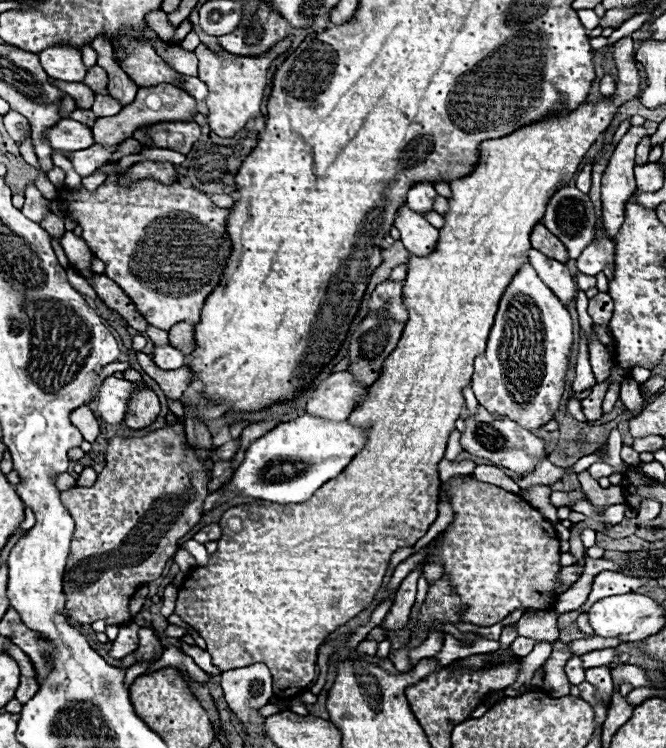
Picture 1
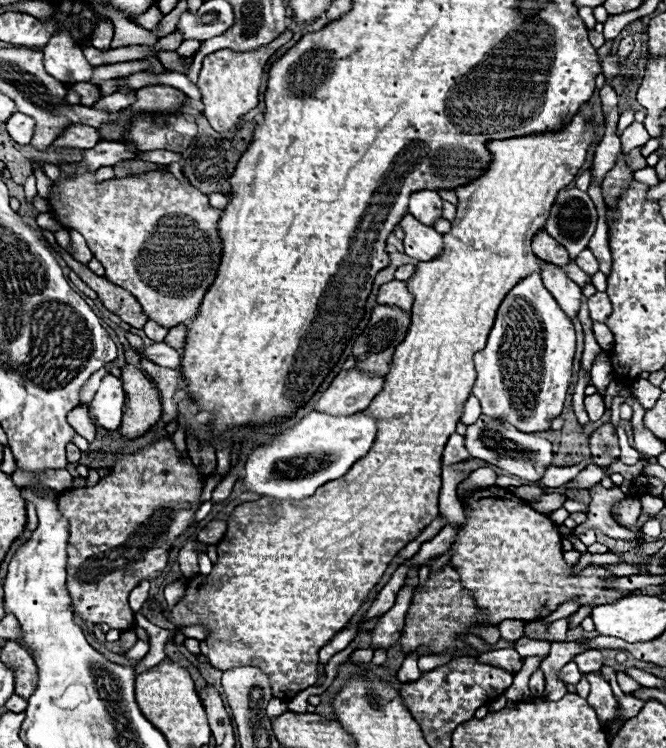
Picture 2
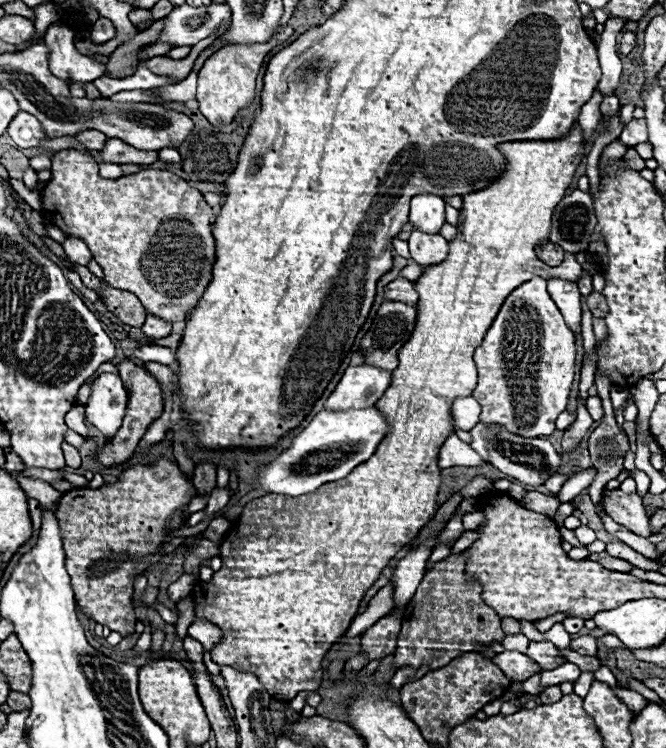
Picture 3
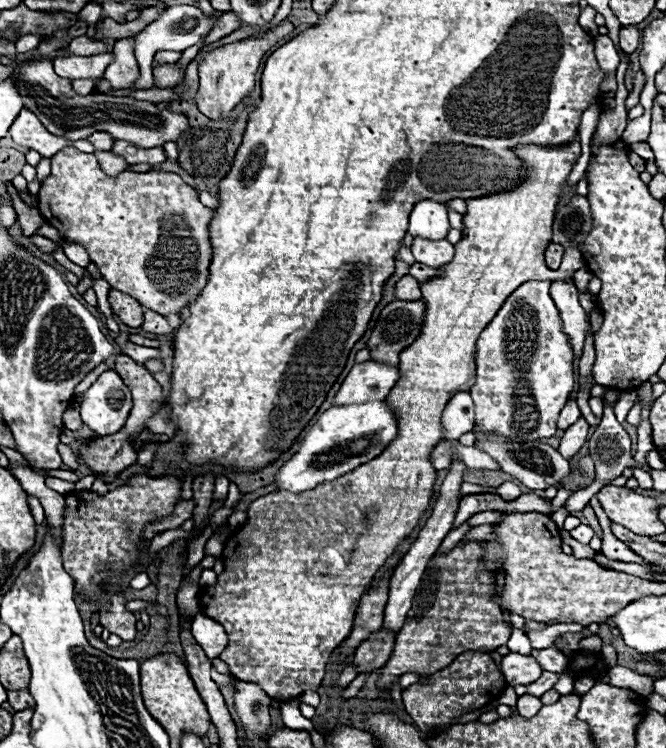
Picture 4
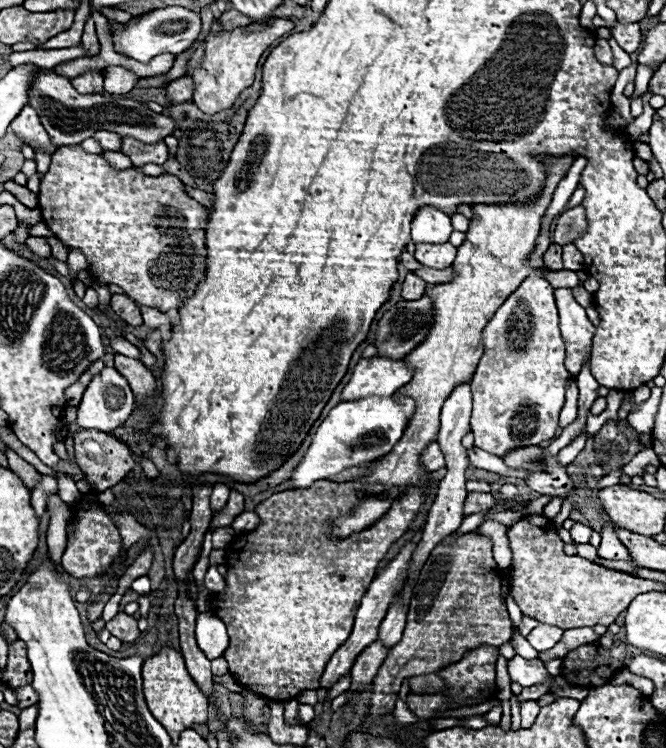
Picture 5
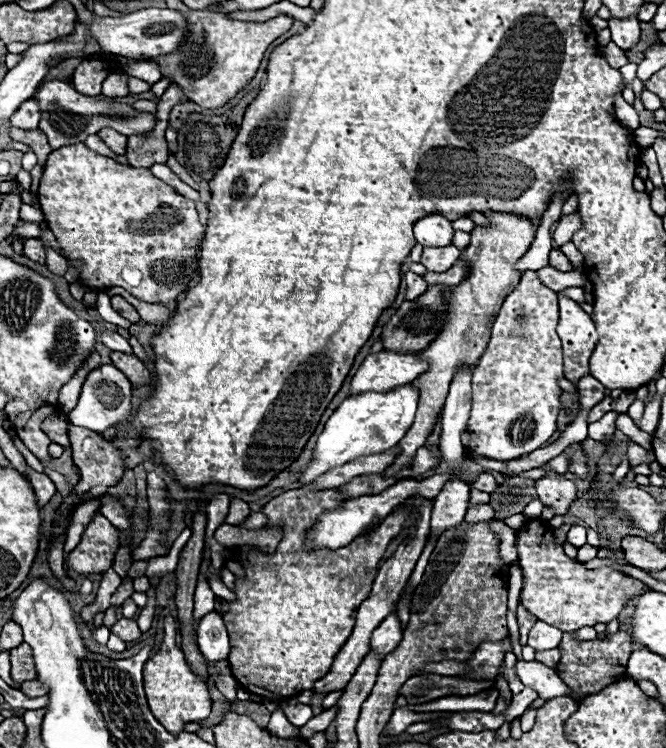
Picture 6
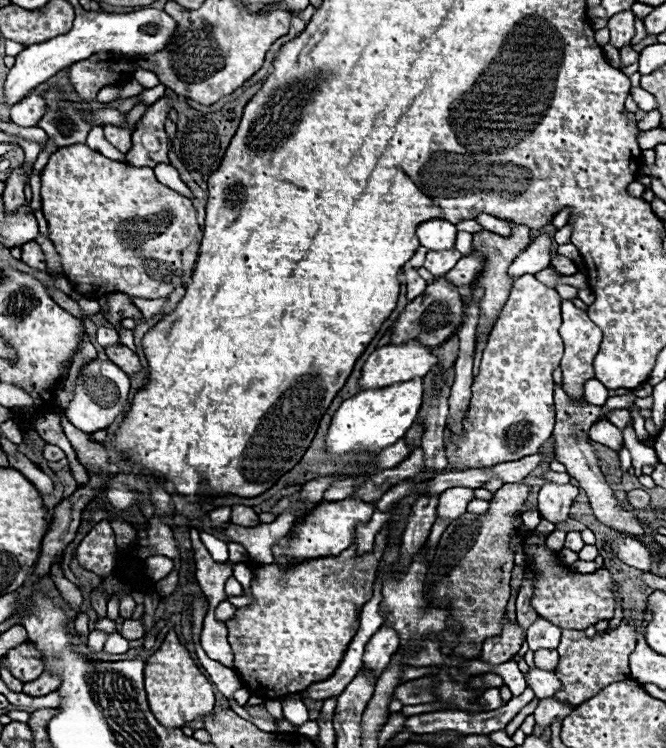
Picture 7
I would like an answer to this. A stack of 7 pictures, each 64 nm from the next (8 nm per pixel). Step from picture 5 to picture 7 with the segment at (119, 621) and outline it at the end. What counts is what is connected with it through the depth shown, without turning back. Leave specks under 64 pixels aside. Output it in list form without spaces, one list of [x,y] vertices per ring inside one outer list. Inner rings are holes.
[[[124,620],[122,622],[122,628],[120,628],[120,634],[126,638],[126,640],[138,640],[144,636],[144,628],[142,628],[142,622],[138,620]]]

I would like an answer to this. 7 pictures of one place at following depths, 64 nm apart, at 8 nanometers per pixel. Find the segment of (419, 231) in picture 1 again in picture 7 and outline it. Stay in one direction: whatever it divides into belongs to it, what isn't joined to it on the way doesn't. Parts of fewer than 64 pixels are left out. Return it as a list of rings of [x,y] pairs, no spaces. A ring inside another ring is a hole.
[[[428,250],[426,260],[424,260],[424,268],[430,270],[434,276],[446,274],[448,270],[454,268],[454,264],[460,260],[460,252],[458,250]]]

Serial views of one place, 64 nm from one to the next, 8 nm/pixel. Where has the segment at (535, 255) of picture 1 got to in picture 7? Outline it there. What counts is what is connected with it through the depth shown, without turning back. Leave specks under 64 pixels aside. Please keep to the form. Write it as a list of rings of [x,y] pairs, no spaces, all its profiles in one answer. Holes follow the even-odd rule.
[[[562,300],[562,326],[560,326],[560,336],[564,340],[564,356],[562,356],[562,374],[564,374],[564,384],[562,388],[568,392],[568,396],[582,400],[584,396],[584,382],[594,378],[594,370],[592,370],[592,360],[598,352],[600,340],[602,340],[602,330],[594,326],[594,322],[588,318],[588,314],[580,308],[576,308],[570,300]]]

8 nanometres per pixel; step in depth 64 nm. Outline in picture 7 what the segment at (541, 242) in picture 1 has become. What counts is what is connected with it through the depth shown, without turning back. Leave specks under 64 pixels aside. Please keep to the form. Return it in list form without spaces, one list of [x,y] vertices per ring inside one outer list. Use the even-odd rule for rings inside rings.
[[[554,254],[554,256],[552,256],[552,266],[554,266],[560,274],[564,274],[564,276],[570,276],[570,274],[576,272],[576,264],[574,264],[572,260],[560,256],[560,254]]]

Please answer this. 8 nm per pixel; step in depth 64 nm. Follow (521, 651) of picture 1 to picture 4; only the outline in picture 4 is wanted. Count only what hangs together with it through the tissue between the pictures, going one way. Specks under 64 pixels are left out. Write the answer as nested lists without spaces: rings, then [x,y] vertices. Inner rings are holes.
[[[550,646],[550,648],[532,648],[532,656],[538,660],[538,664],[544,668],[544,670],[550,670],[550,672],[560,672],[566,668],[568,664],[568,658],[556,650],[556,646]]]

